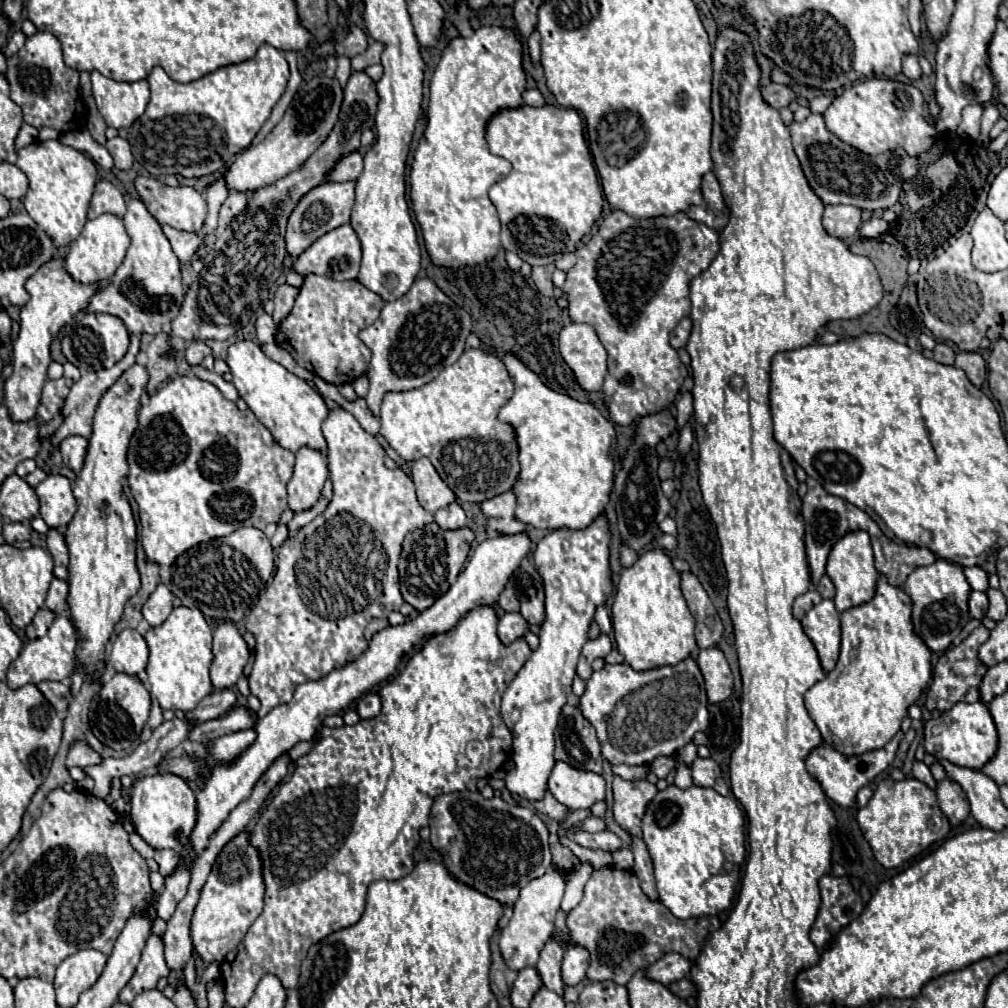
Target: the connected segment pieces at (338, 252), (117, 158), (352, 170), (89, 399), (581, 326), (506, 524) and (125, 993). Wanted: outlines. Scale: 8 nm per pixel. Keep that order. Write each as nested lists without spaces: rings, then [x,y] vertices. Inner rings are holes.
[[[340,225],[338,229],[322,235],[306,253],[296,259],[294,269],[300,275],[316,273],[332,279],[356,279],[360,269],[360,241],[352,225]]]
[[[114,137],[114,139],[108,139],[106,143],[106,149],[110,151],[110,155],[114,157],[114,167],[116,169],[130,169],[132,163],[134,163],[134,157],[132,157],[132,151],[130,151],[130,145],[126,139],[122,137]]]
[[[350,153],[350,157],[344,157],[336,167],[334,173],[330,173],[330,181],[356,181],[362,173],[362,155]]]
[[[130,335],[130,347],[126,351],[126,355],[110,369],[100,369],[100,371],[92,371],[88,375],[84,375],[80,381],[76,381],[66,397],[66,403],[62,407],[62,415],[64,415],[64,421],[62,425],[58,427],[58,431],[54,433],[52,437],[52,443],[54,447],[58,447],[58,441],[62,441],[62,437],[68,437],[68,435],[80,435],[80,437],[90,437],[92,433],[92,419],[94,419],[94,411],[96,411],[96,405],[100,401],[100,397],[112,387],[112,383],[116,383],[116,379],[136,363],[136,357],[138,357],[138,351],[140,351],[140,335]]]
[[[570,323],[560,331],[560,355],[586,391],[600,391],[606,375],[606,349],[588,323]]]
[[[514,491],[502,493],[498,497],[492,497],[490,501],[484,501],[480,507],[488,519],[488,525],[498,531],[500,535],[518,535],[526,533],[528,525],[516,519],[516,495]]]
[[[150,935],[144,949],[142,949],[142,955],[140,955],[140,961],[138,961],[138,967],[136,967],[132,979],[120,991],[120,1001],[132,1003],[138,993],[142,993],[146,989],[154,989],[156,981],[160,977],[168,977],[168,973],[170,971],[168,971],[166,961],[164,961],[162,937]]]

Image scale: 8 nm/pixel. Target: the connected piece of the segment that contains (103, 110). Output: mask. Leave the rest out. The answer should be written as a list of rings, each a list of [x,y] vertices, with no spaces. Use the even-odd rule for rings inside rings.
[[[90,71],[90,79],[98,111],[108,127],[130,127],[144,113],[150,101],[150,87],[146,79],[118,83],[98,71]]]

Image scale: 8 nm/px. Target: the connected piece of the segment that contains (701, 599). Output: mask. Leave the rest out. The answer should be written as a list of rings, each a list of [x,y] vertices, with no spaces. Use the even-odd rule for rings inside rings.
[[[680,573],[680,581],[682,581],[682,593],[688,601],[690,613],[696,619],[698,647],[704,649],[710,645],[718,645],[722,637],[722,621],[718,619],[716,607],[712,605],[710,597],[706,595],[704,587],[700,585],[694,573]]]

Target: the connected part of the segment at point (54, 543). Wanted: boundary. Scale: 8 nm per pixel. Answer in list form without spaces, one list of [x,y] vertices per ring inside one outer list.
[[[56,529],[48,531],[48,551],[54,559],[54,575],[68,581],[68,547]]]

